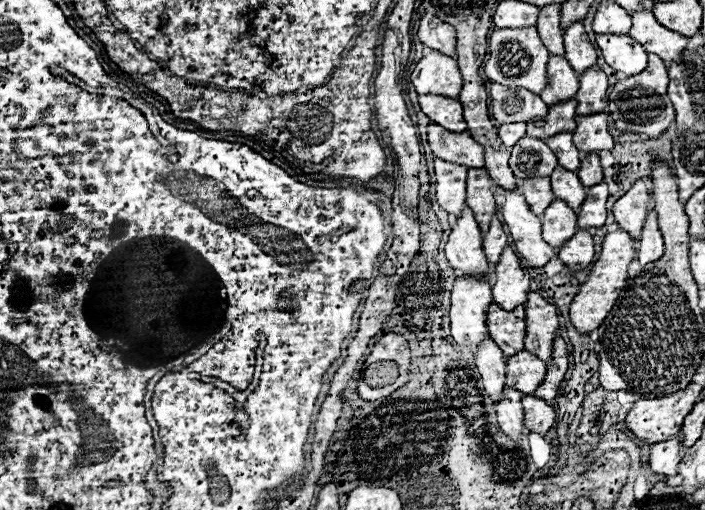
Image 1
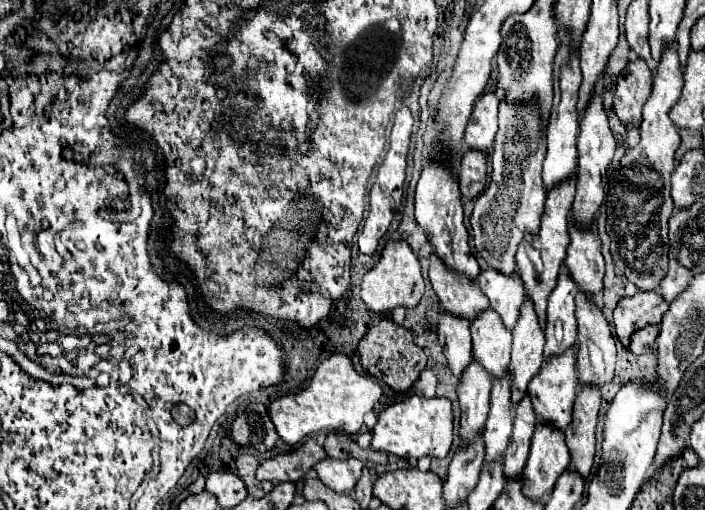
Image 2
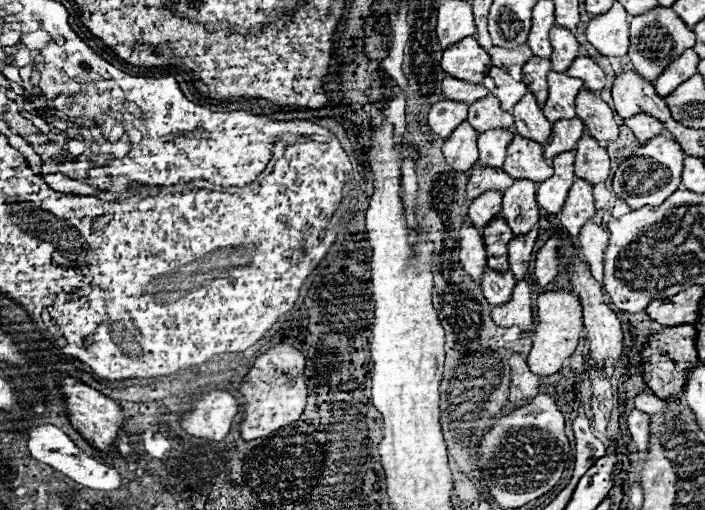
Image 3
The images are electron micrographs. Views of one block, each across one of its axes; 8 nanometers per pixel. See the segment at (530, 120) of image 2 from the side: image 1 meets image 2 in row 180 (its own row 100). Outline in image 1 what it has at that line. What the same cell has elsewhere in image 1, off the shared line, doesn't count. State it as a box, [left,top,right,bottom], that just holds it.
[490,84,548,124]

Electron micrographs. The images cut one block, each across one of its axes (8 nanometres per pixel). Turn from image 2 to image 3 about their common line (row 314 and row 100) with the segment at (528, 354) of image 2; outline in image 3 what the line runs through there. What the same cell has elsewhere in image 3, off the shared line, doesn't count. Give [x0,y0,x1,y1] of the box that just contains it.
[512,92,552,144]

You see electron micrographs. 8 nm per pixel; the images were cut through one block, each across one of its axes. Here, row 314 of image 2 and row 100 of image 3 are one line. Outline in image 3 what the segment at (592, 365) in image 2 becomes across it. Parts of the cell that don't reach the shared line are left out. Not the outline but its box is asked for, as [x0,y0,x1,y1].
[576,88,618,142]

